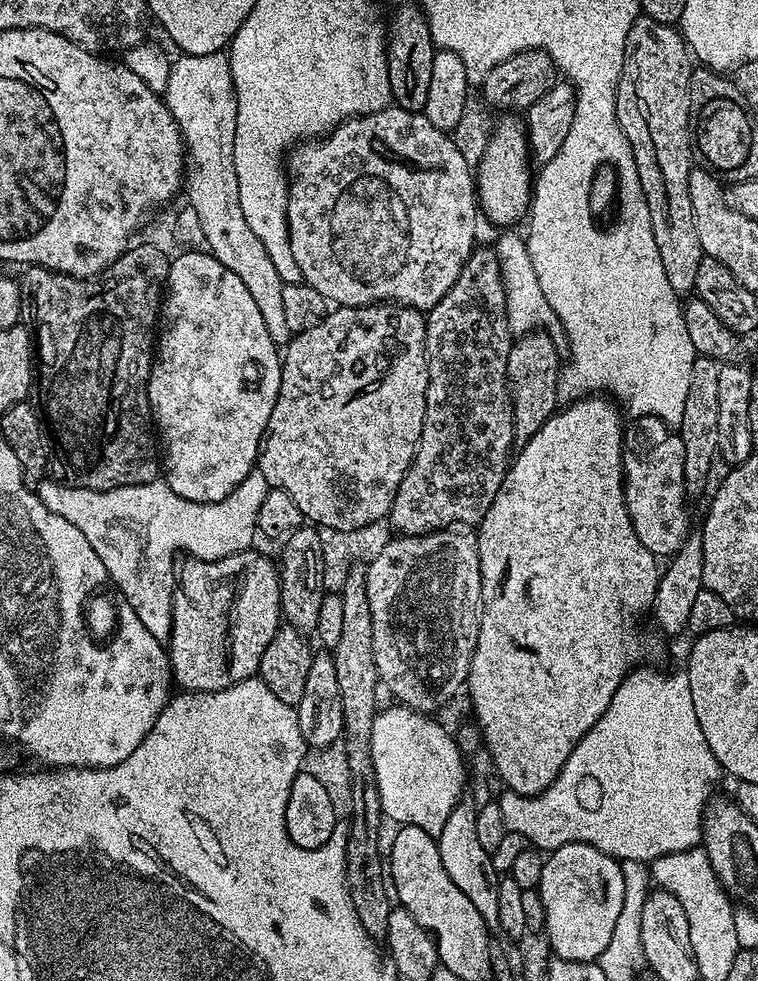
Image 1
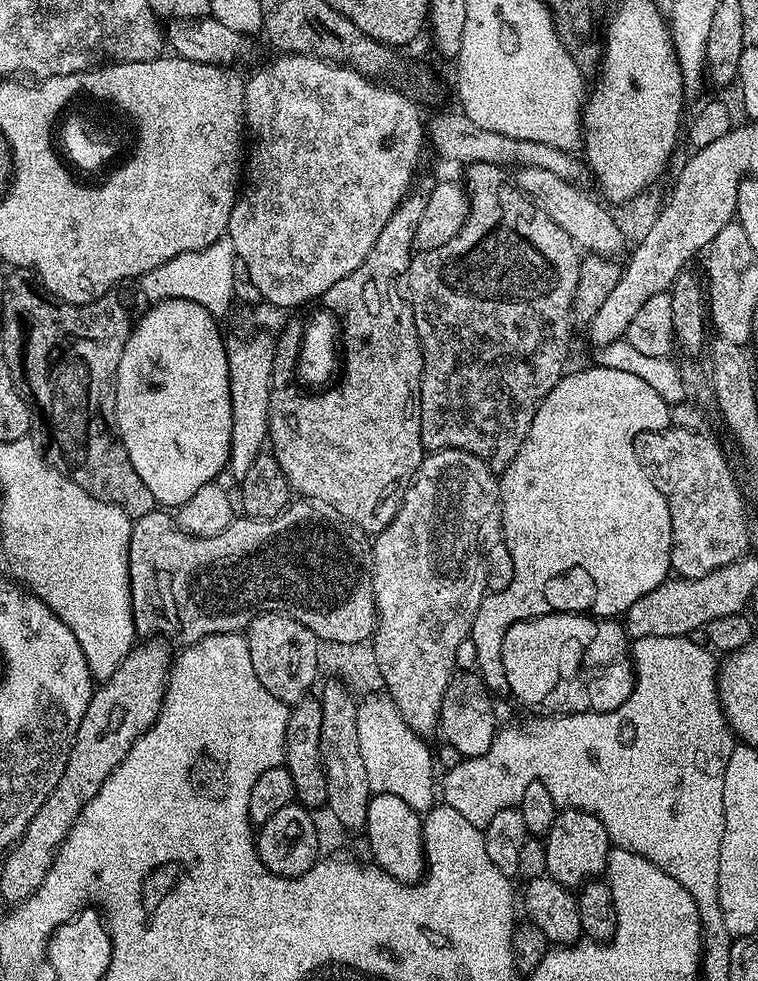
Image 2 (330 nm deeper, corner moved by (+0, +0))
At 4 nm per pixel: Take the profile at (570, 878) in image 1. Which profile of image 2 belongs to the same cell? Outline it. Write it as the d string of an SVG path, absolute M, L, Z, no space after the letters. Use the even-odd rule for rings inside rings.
M565 808L557 811L554 826L550 826L543 841L546 846L547 875L553 876L558 883L563 884L569 890L579 889L581 884L599 877L607 869L610 841L600 819L591 816L588 812L583 812L577 808Z

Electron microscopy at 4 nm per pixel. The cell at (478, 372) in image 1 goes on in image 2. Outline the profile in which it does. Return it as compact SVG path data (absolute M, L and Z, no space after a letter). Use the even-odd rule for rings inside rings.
M469 164L466 172L466 191L470 197L468 220L462 230L458 230L458 234L450 238L450 242L446 242L446 246L438 246L429 252L413 255L412 265L406 273L406 292L410 297L414 326L424 359L420 375L420 433L428 452L447 448L469 452L478 457L491 472L499 474L506 470L506 466L510 466L510 462L514 462L514 454L518 454L522 442L526 442L526 434L530 430L530 422L534 422L538 406L546 398L546 394L554 390L560 377L565 375L564 363L568 360L568 343L572 340L572 328L574 329L572 299L578 286L578 270L582 256L570 234L566 234L566 230L562 230L562 226L554 222L554 218L547 216L515 183L510 182L509 173L507 176L504 173L507 171L501 165Z

